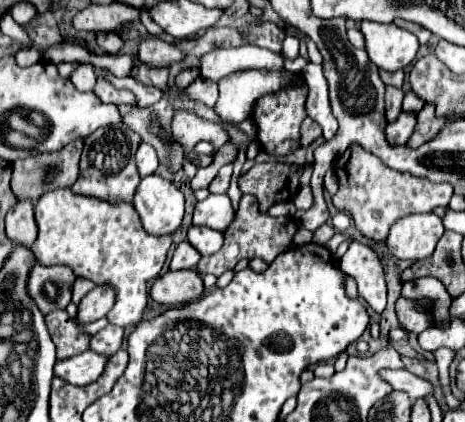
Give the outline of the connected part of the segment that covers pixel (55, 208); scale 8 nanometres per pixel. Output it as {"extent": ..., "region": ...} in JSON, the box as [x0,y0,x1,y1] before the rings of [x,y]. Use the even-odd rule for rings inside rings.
{"extent":[31,188,173,328],"region":[[[69,188],[43,194],[35,206],[35,222],[39,226],[39,236],[31,250],[39,264],[69,266],[79,278],[87,278],[95,284],[113,284],[119,292],[119,300],[115,302],[115,310],[107,314],[109,324],[127,328],[143,320],[147,280],[159,276],[173,242],[171,236],[147,234],[133,206],[113,206],[105,200],[77,196]]]}

